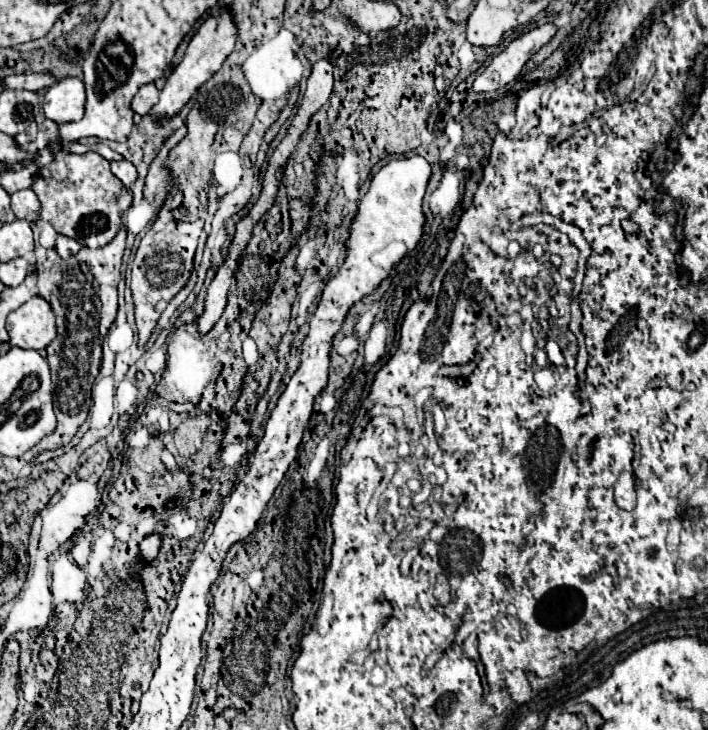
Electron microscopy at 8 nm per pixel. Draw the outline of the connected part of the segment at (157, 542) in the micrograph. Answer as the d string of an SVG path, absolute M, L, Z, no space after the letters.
M151 533L147 535L141 543L139 543L139 561L149 565L157 559L159 555L159 549L161 549L161 535L159 533Z

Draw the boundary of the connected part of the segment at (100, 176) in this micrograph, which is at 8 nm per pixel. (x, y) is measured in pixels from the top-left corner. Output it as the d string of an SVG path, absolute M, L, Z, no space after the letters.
M97 153L63 155L41 169L35 185L41 201L41 219L57 233L79 241L85 247L103 247L121 227L121 213L131 205L131 191L111 173L109 161Z

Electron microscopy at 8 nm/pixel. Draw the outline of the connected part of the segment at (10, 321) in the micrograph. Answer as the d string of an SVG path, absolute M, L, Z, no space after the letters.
M35 295L7 317L9 343L21 349L43 351L55 339L55 321L49 303Z

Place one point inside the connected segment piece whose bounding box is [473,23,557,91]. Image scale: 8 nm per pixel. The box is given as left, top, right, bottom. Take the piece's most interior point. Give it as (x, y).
(506, 66)

